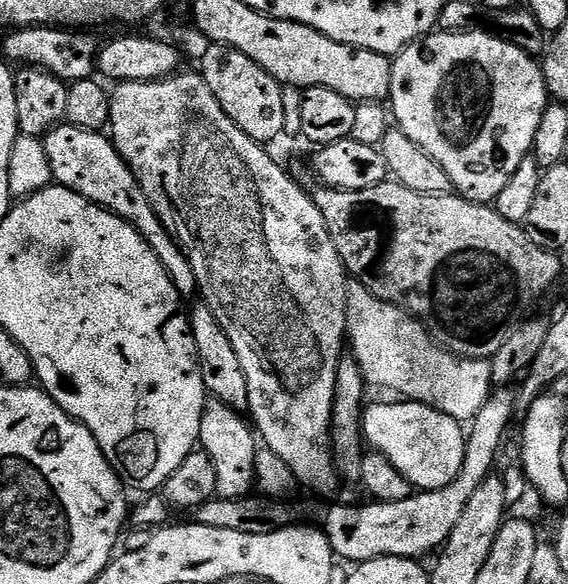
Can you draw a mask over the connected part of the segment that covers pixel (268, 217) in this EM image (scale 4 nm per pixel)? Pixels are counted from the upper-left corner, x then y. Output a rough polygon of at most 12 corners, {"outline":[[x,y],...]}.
{"outline":[[196,71],[108,127],[298,481],[329,429],[347,273],[312,195]]}

